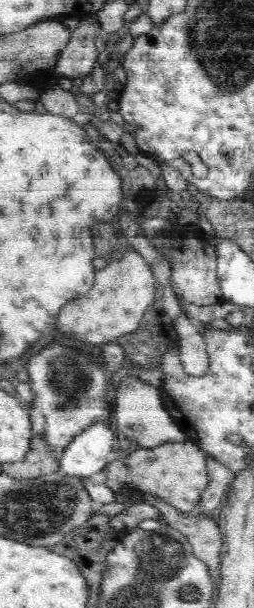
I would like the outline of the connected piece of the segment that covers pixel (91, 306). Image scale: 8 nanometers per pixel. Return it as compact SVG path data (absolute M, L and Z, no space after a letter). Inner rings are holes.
M125 252L121 260L111 262L96 272L93 286L87 294L78 296L61 308L59 318L56 318L57 330L88 344L112 343L134 332L160 292L151 269L139 253Z

